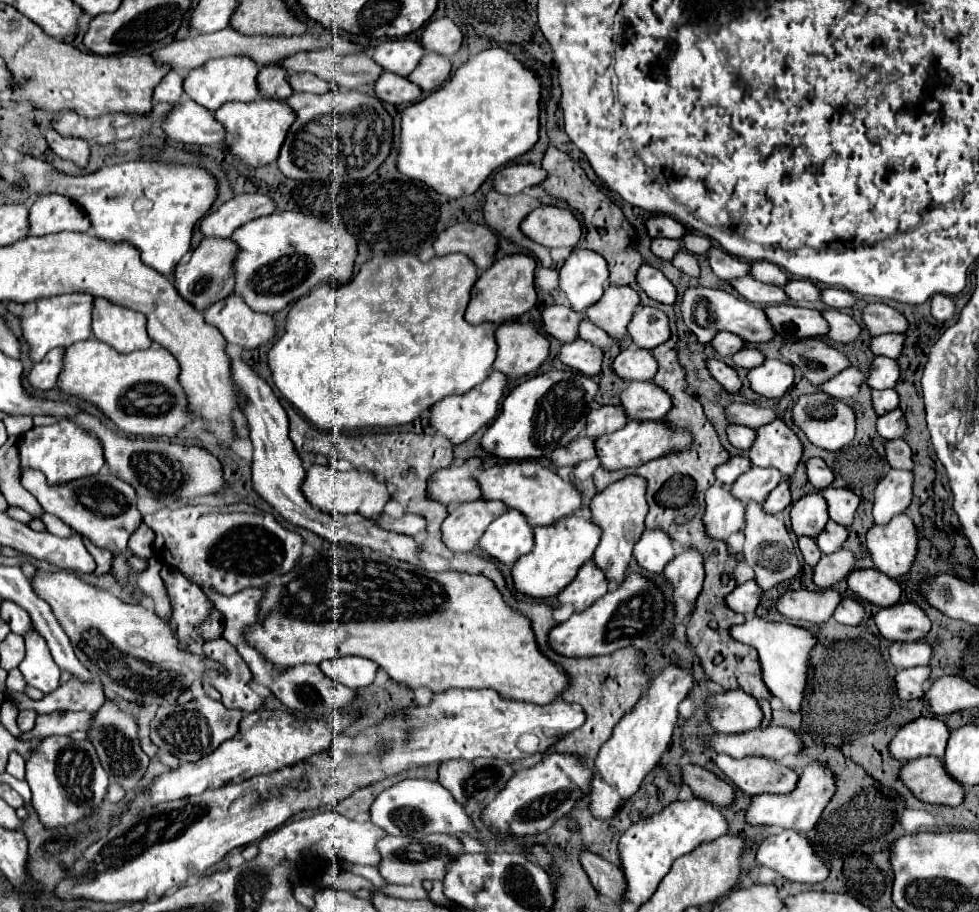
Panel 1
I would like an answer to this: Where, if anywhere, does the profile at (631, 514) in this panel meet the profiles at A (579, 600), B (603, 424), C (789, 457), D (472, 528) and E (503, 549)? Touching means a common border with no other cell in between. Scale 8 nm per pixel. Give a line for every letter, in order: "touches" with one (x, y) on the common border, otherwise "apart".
A: touches (601, 570)
B: apart
C: apart
D: apart
E: apart

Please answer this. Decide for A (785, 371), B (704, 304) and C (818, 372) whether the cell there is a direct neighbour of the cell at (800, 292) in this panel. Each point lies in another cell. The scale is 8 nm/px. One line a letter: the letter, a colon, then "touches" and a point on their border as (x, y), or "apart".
A: apart
B: apart
C: apart

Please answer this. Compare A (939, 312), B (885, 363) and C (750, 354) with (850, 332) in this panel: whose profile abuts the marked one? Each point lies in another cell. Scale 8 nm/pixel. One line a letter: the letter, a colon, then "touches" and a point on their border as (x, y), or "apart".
A: apart
B: apart
C: apart

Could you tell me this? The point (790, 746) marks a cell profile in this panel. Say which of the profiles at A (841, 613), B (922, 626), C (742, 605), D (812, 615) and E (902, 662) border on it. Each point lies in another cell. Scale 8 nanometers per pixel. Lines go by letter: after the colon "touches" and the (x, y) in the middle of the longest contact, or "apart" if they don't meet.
A: apart
B: apart
C: apart
D: apart
E: apart

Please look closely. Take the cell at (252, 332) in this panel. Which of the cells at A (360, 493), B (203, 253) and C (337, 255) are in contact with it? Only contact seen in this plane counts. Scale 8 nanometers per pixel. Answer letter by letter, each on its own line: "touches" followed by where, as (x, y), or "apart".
A: apart
B: touches (218, 300)
C: touches (249, 306)

